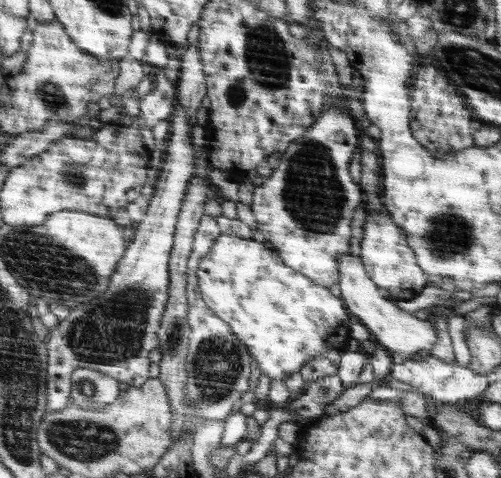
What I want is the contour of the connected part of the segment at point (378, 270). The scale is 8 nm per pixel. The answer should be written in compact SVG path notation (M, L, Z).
M387 212L379 215L368 215L361 239L360 261L367 276L381 291L386 289L391 299L411 299L417 297L427 287L426 273L418 266L417 255L407 245L406 233L391 221Z

